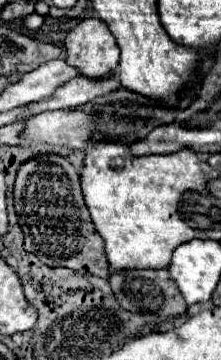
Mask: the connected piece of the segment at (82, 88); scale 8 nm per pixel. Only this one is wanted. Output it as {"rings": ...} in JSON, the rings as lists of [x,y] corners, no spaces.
{"rings":[[[74,77],[74,79],[66,81],[66,85],[60,85],[54,91],[54,97],[48,97],[46,101],[30,103],[26,113],[18,115],[16,121],[28,119],[28,117],[44,113],[44,111],[56,111],[56,109],[84,105],[84,103],[96,99],[98,95],[106,95],[106,93],[114,91],[116,87],[118,87],[118,83],[114,81],[114,77],[106,77],[106,81],[104,79],[94,81],[94,79],[86,79],[86,77]]]}

